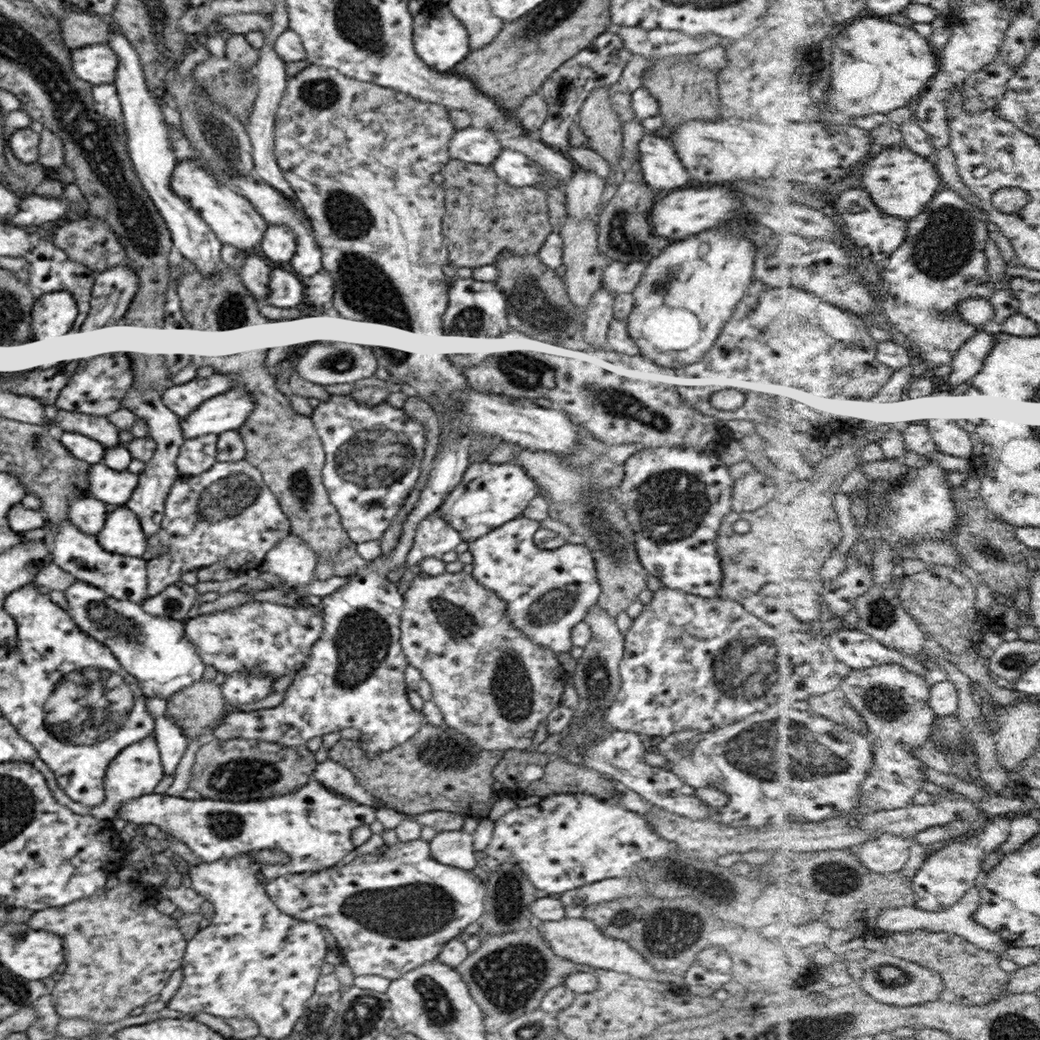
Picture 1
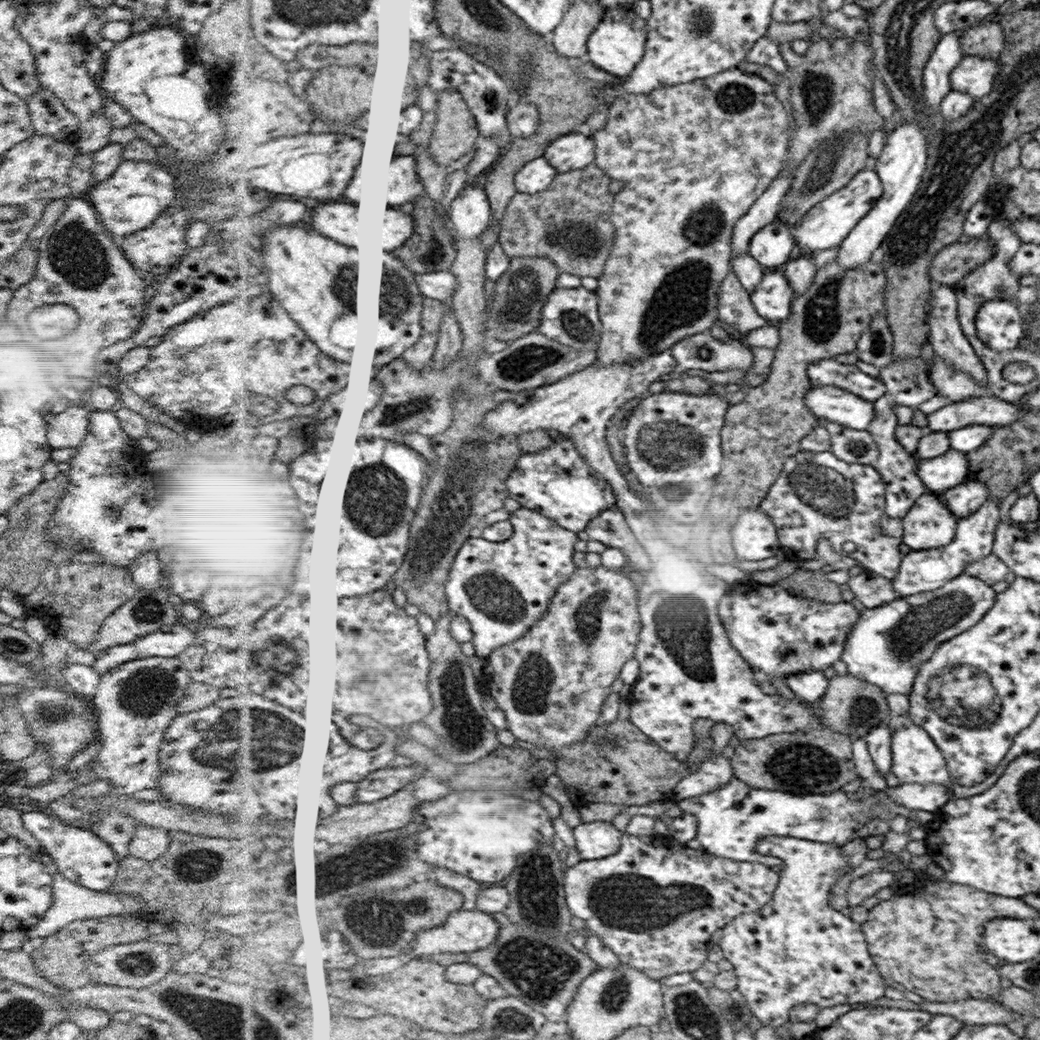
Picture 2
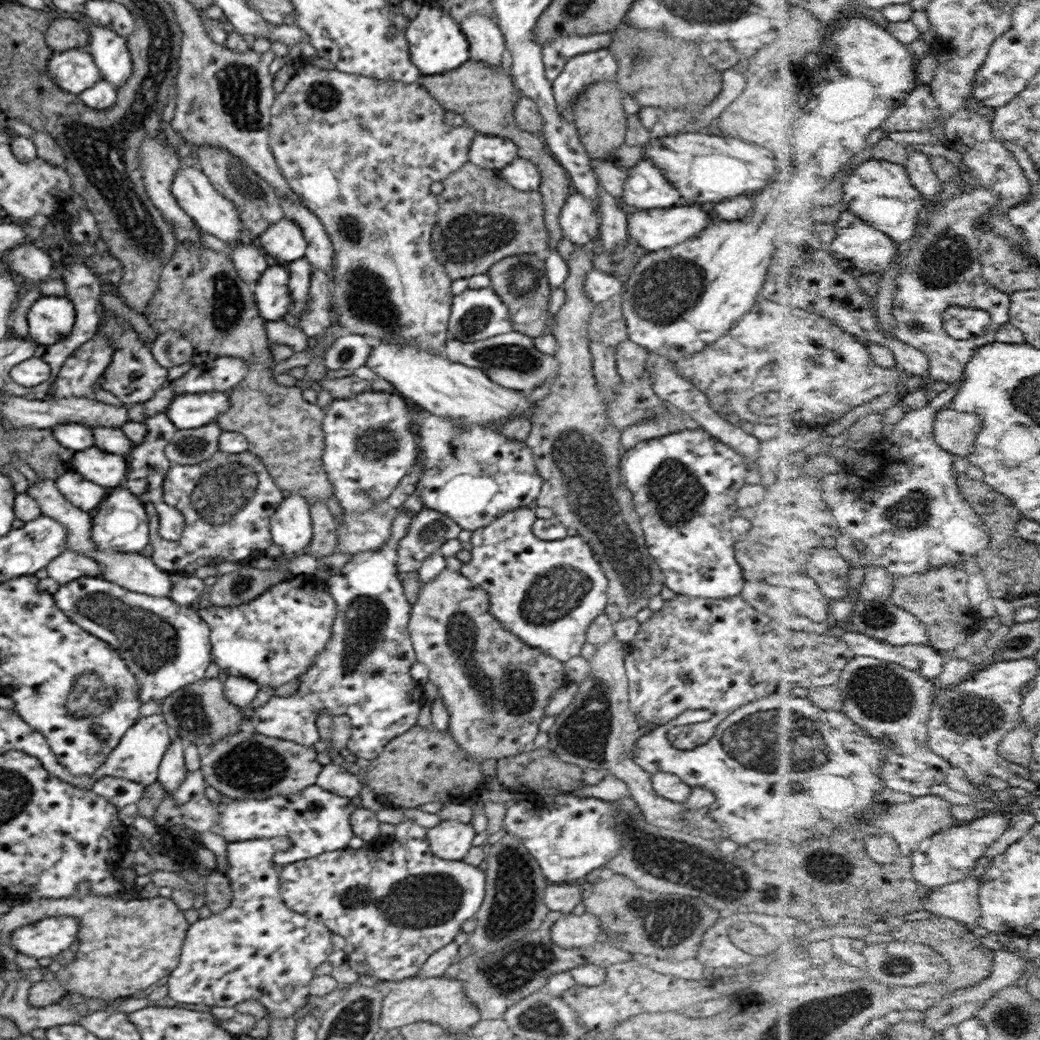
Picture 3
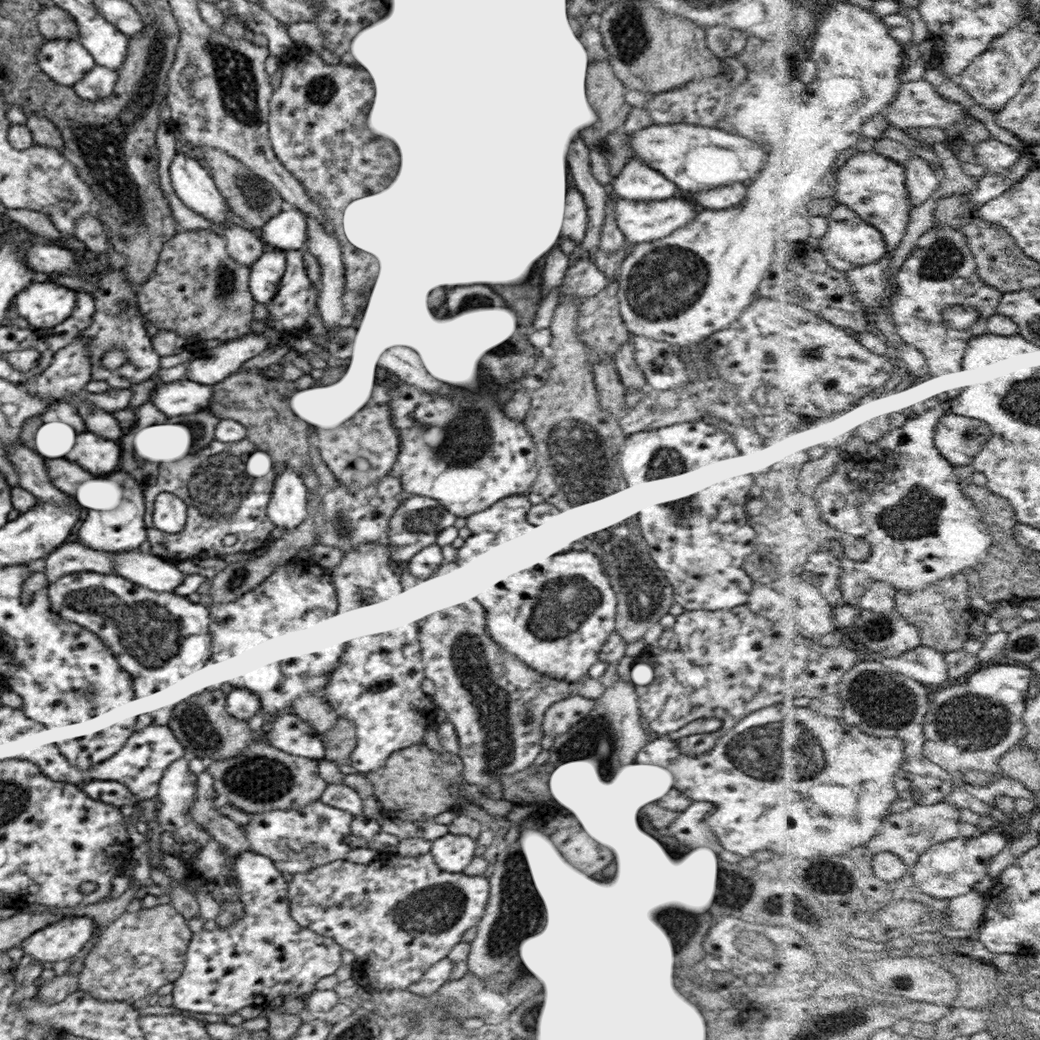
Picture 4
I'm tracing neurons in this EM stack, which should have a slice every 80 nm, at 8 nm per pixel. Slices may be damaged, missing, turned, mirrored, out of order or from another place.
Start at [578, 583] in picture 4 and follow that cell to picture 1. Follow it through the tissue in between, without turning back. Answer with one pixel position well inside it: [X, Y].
[548, 593]

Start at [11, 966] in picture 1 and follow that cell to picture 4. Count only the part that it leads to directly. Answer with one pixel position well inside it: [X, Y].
[63, 940]

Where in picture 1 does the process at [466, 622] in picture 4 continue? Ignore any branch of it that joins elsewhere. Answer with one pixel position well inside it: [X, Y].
[494, 685]

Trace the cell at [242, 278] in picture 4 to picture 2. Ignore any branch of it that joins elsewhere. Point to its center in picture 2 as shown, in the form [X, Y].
[824, 322]

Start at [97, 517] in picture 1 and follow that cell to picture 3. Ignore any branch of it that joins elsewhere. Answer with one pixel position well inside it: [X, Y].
[86, 496]

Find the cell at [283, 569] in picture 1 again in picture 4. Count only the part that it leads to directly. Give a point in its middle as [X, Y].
[288, 504]

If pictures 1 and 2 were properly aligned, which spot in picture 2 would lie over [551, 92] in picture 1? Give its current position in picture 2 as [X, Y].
[503, 103]

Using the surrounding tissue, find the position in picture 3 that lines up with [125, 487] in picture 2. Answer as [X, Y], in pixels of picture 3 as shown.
[898, 488]

